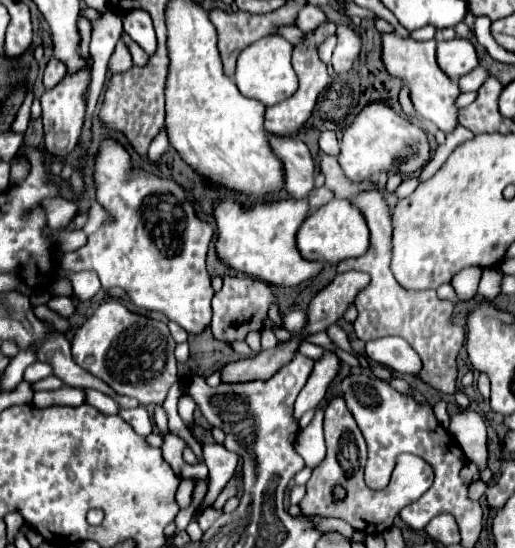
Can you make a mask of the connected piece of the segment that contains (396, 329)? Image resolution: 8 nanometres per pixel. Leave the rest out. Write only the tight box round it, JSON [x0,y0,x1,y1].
[336,190,466,394]

